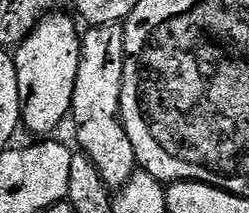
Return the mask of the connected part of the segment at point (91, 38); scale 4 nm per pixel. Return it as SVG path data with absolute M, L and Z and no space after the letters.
M110 22L100 26L91 26L81 34L81 56L77 68L77 84L73 88L70 121L75 121L75 138L79 141L78 149L87 155L93 164L97 164L97 172L101 172L101 180L105 180L112 192L118 192L128 185L134 176L139 161L133 148L133 140L123 127L123 120L119 112L121 104L121 88L123 87L123 73L125 72L125 26L123 22Z

